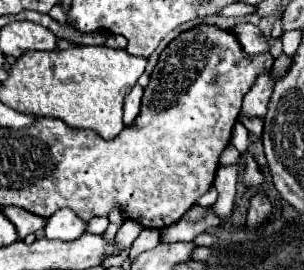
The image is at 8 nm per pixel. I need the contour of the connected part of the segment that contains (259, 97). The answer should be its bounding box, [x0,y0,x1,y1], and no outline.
[242,70,274,118]

